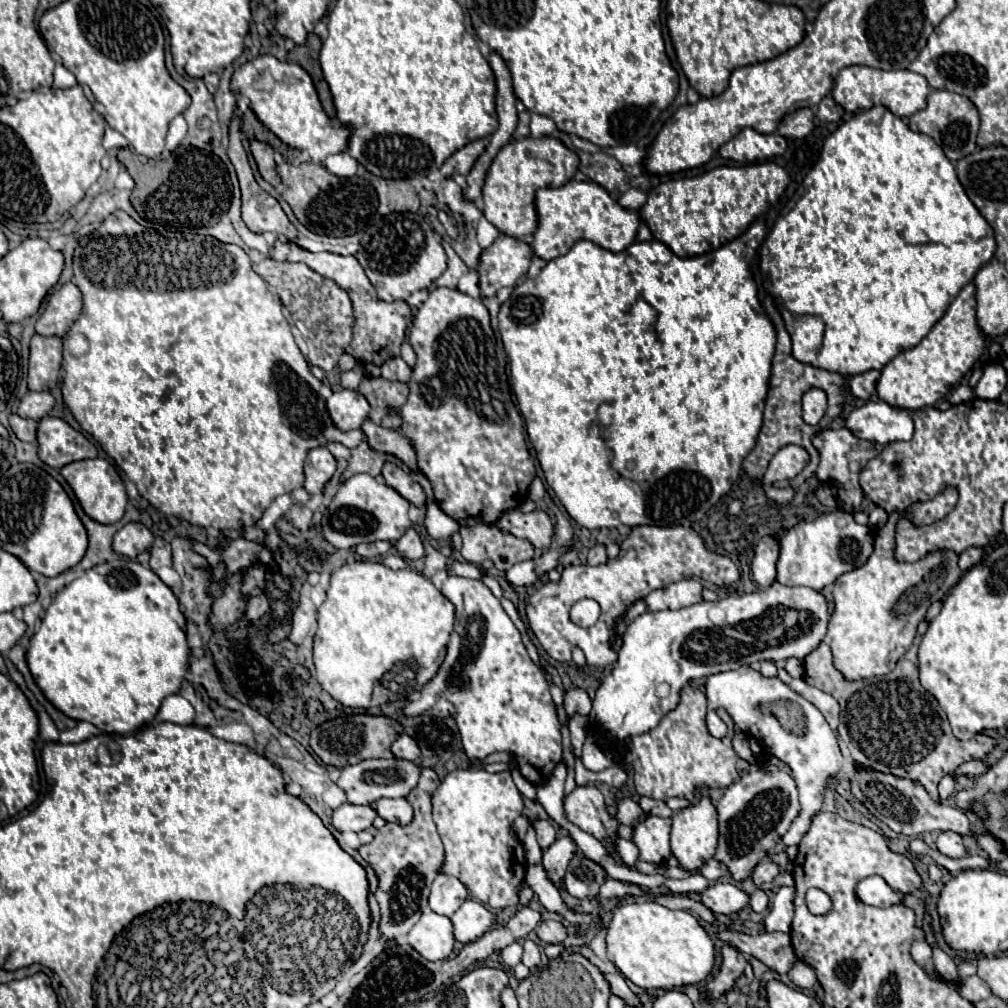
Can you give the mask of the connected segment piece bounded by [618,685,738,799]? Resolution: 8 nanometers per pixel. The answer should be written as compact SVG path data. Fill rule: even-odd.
M686 685L680 693L680 705L662 717L660 725L652 731L632 737L626 745L618 749L618 757L626 763L628 769L634 769L634 781L638 783L638 795L648 795L652 799L670 799L686 797L694 799L698 787L728 787L738 777L736 763L738 755L732 749L734 721L724 711L718 709L718 717L728 725L728 733L722 739L716 739L708 733L706 727L706 695L702 689Z

